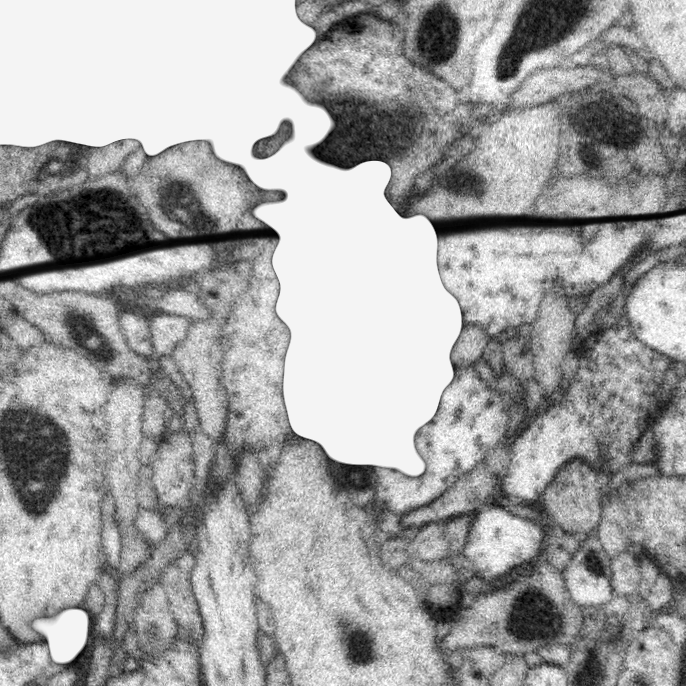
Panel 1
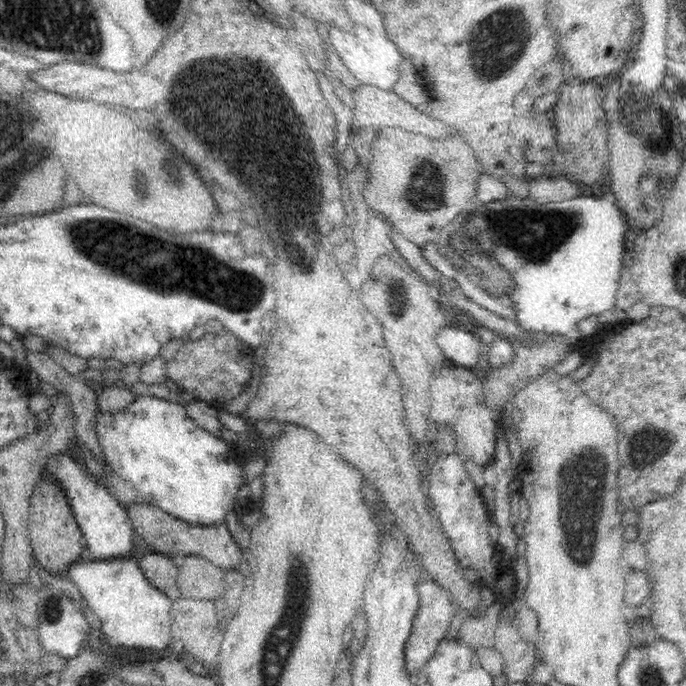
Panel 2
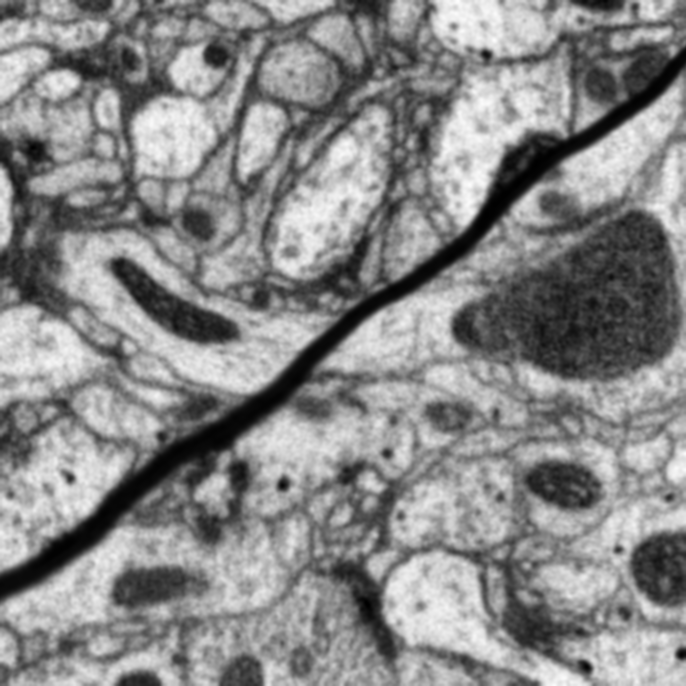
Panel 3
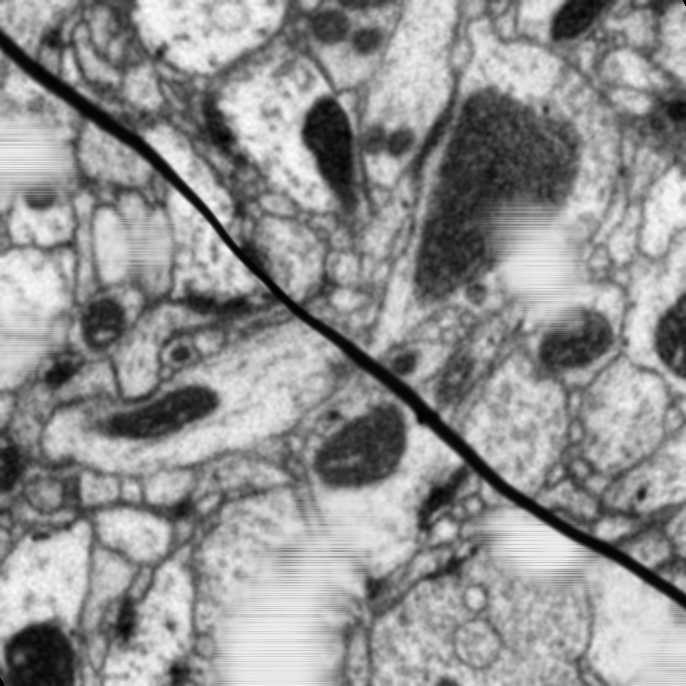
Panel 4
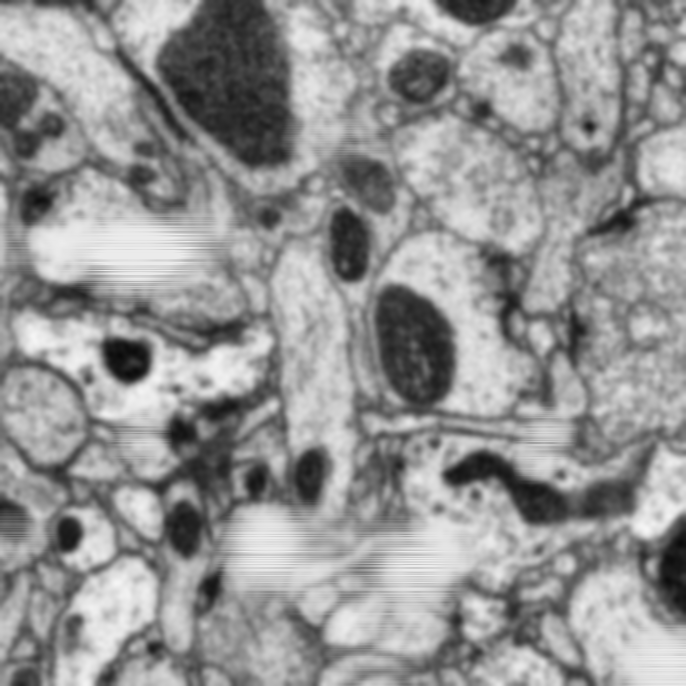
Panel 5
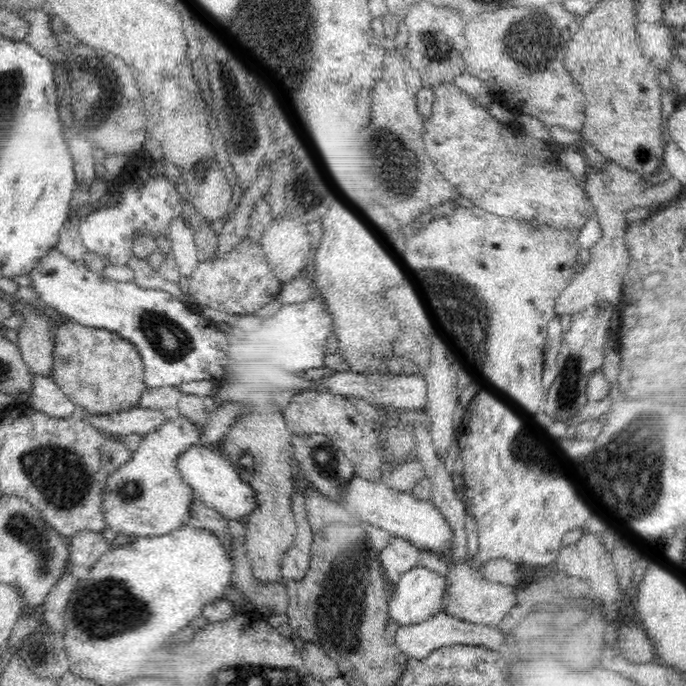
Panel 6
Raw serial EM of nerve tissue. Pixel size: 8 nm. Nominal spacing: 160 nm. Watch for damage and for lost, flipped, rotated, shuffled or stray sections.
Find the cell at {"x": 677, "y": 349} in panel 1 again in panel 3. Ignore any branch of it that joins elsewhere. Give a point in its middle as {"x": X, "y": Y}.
{"x": 511, "y": 1}

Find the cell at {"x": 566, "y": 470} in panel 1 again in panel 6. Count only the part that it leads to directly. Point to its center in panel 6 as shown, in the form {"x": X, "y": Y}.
{"x": 102, "y": 372}

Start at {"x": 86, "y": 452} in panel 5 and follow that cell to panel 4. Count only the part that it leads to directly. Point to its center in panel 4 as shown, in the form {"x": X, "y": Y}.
{"x": 132, "y": 208}

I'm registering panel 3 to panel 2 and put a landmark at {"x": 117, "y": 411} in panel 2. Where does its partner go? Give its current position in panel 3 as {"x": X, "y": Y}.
{"x": 365, "y": 156}

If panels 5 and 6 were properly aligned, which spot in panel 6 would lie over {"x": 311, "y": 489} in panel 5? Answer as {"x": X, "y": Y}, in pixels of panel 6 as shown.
{"x": 384, "y": 463}

